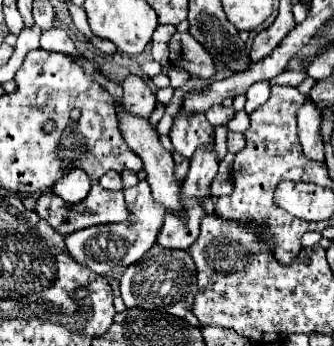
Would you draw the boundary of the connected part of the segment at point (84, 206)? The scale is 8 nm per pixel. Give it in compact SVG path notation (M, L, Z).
M94 185L94 189L88 193L88 197L76 205L64 203L58 195L44 191L38 201L36 201L36 213L48 221L52 229L56 229L60 235L68 235L72 231L92 227L92 225L104 225L104 223L122 223L128 219L130 211L124 203L124 193L122 191L108 191L102 185Z

